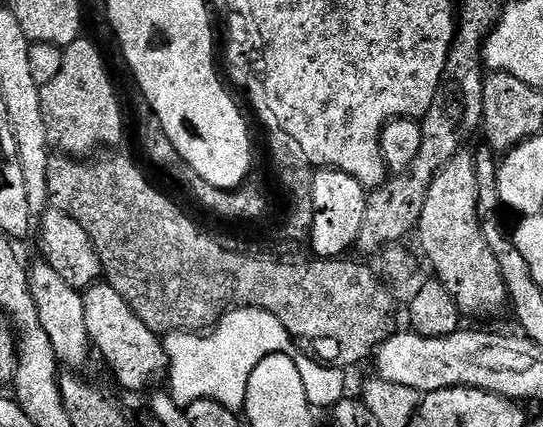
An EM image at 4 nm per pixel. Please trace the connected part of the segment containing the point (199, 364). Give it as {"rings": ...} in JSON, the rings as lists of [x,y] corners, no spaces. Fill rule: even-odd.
{"rings":[[[230,309],[208,331],[167,333],[163,340],[169,360],[167,392],[178,407],[187,407],[196,401],[214,401],[234,411],[244,410],[251,371],[255,371],[267,355],[282,353],[292,357],[293,362],[306,370],[319,365],[314,357],[298,350],[293,337],[275,315],[262,309]]]}

